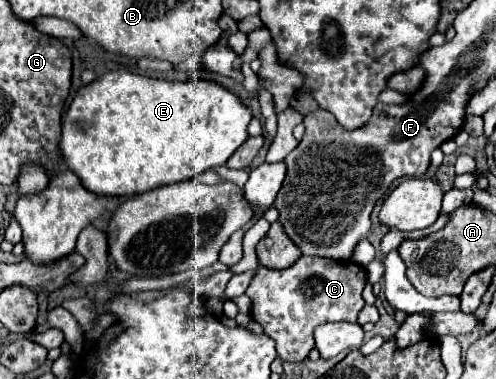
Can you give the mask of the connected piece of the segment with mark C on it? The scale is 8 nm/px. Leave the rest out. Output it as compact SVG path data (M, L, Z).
M302 255L294 265L288 269L272 271L266 267L258 267L256 277L246 289L246 295L252 299L250 317L262 325L264 333L276 341L276 353L282 361L304 361L312 349L312 331L314 327L328 323L328 321L348 321L356 323L360 309L364 307L362 289L366 285L366 269L346 261L338 263L334 259L322 259L322 257L306 257Z

